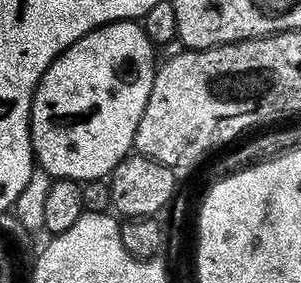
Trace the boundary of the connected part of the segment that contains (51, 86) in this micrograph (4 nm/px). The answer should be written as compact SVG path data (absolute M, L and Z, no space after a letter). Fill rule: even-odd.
M117 20L104 24L102 28L95 28L92 32L73 42L59 57L47 67L45 74L39 80L35 88L35 96L31 100L31 151L35 153L38 167L48 176L57 180L99 180L110 177L111 172L132 151L137 126L141 122L141 114L145 110L145 102L149 102L149 90L153 90L153 78L157 71L157 59L155 60L155 48L147 37L147 32L142 28L142 23L135 20Z

